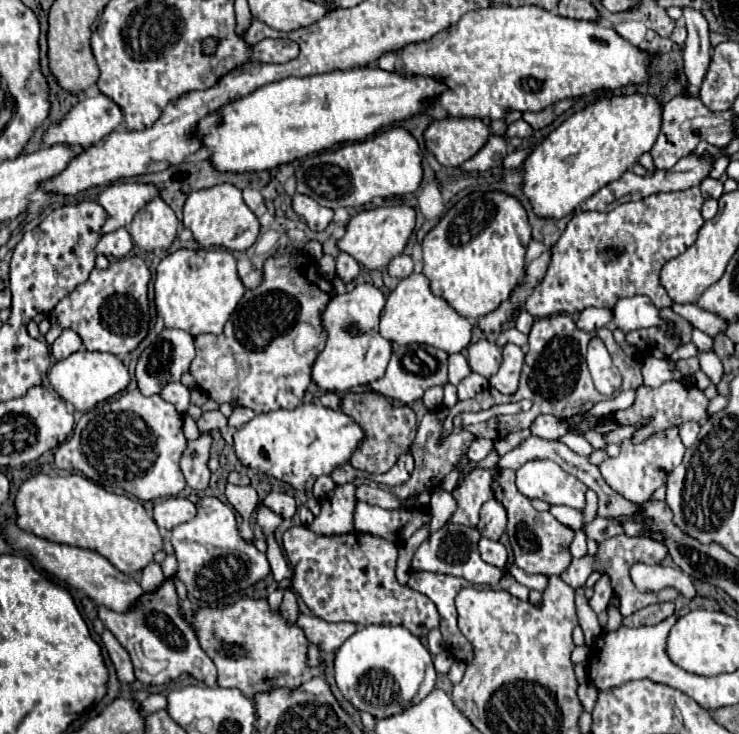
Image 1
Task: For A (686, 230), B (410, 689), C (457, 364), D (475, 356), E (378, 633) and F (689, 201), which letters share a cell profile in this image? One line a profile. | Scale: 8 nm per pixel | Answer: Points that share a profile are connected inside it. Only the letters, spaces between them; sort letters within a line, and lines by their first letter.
A F
B E
C
D

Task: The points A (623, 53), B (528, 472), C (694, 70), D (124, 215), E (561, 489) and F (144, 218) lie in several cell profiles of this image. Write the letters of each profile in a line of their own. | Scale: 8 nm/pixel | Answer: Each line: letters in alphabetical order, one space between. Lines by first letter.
A
B E
C
D
F

